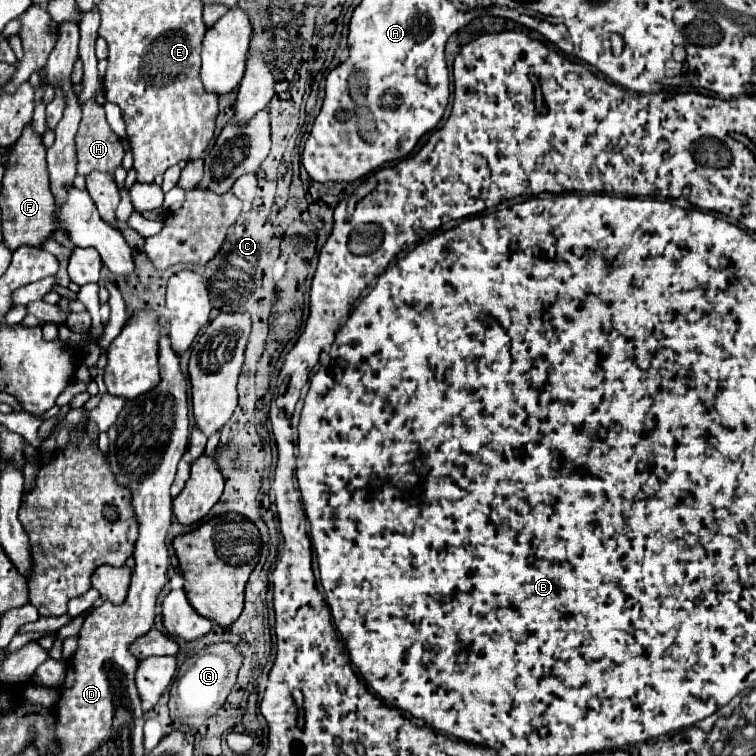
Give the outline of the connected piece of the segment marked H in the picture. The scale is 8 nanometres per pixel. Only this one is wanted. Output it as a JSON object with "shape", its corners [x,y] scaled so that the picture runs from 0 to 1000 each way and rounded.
{"shape":[[[116,132],[108,143],[108,161],[101,177],[103,230],[114,233],[124,225],[151,230],[161,220],[164,193],[140,161],[138,140]]]}

